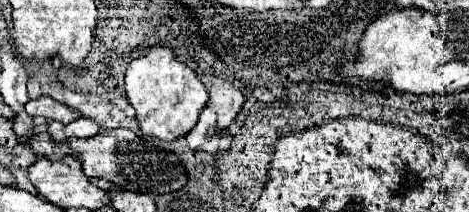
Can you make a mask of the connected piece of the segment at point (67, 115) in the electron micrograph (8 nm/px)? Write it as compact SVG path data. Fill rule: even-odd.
M40 97L36 101L28 101L26 111L28 111L28 115L44 115L46 119L60 121L64 125L68 125L70 121L82 117L80 111L76 111L76 109L72 109L72 107L56 101L52 97Z

